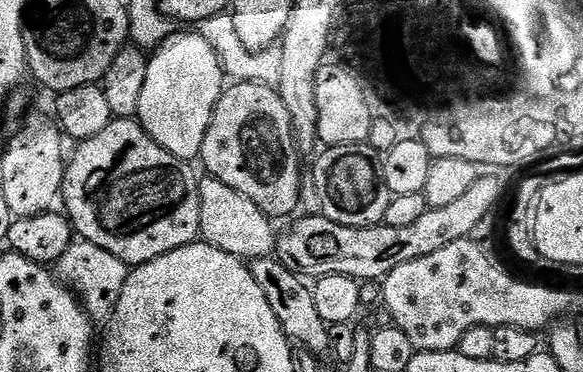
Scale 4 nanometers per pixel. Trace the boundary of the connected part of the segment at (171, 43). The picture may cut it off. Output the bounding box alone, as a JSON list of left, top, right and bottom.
[137,32,228,160]

